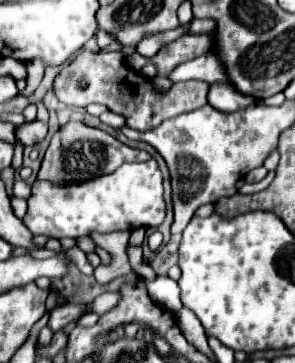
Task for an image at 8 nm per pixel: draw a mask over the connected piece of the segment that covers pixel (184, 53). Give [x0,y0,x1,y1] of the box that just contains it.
[130,33,212,77]

